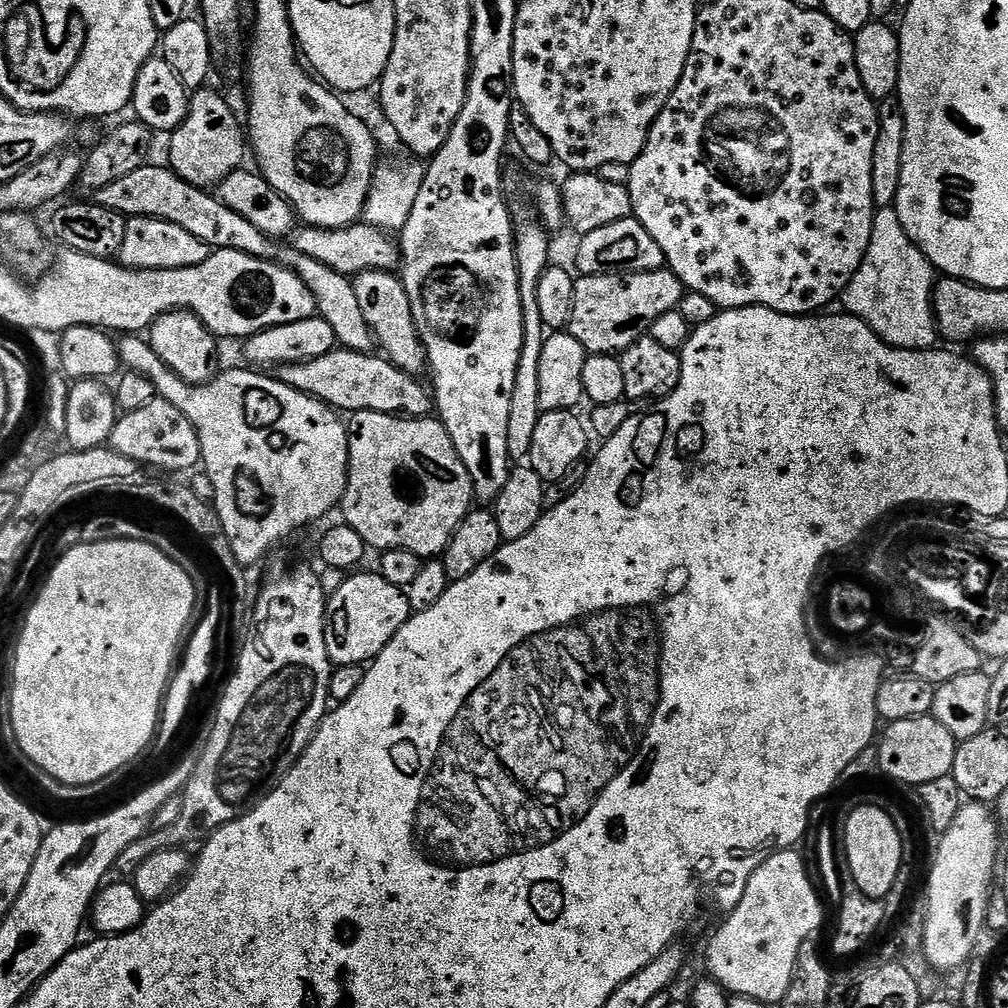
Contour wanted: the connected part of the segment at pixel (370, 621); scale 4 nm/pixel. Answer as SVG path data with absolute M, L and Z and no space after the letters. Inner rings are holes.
M357 571L345 578L337 592L329 595L326 600L324 641L328 657L336 666L364 666L375 660L376 655L413 615L405 589L390 586L390 582L386 582L379 571L364 571Z

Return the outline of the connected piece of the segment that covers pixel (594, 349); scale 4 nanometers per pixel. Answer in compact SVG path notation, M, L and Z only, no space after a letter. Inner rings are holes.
M667 267L653 272L622 272L575 277L572 317L567 332L582 342L588 354L619 354L645 335L662 314L679 309L685 286Z

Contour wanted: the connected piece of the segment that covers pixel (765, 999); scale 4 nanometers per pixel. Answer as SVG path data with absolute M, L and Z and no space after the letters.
M799 851L774 853L769 860L762 862L762 866L758 866L758 870L752 872L750 882L746 882L746 894L742 894L742 902L738 902L736 909L723 917L724 925L713 934L708 944L707 975L732 996L745 996L765 1006L779 1005L786 990L790 990L798 954L802 946L809 943L813 939L811 936L823 926L824 915L826 909L820 903L818 894L814 894L814 886L810 886L810 878Z

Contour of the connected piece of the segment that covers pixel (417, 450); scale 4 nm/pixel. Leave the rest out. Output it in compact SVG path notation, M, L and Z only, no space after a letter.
M353 412L348 425L348 485L342 501L343 523L349 524L358 534L362 534L365 545L369 549L387 550L389 548L401 548L410 550L422 558L436 558L443 553L452 541L456 527L466 518L466 514L473 511L474 497L472 495L472 483L470 474L466 474L466 466L462 466L462 458L458 458L458 450L454 450L454 442L450 442L450 434L446 426L436 418L409 418L406 416L391 416L381 412Z

